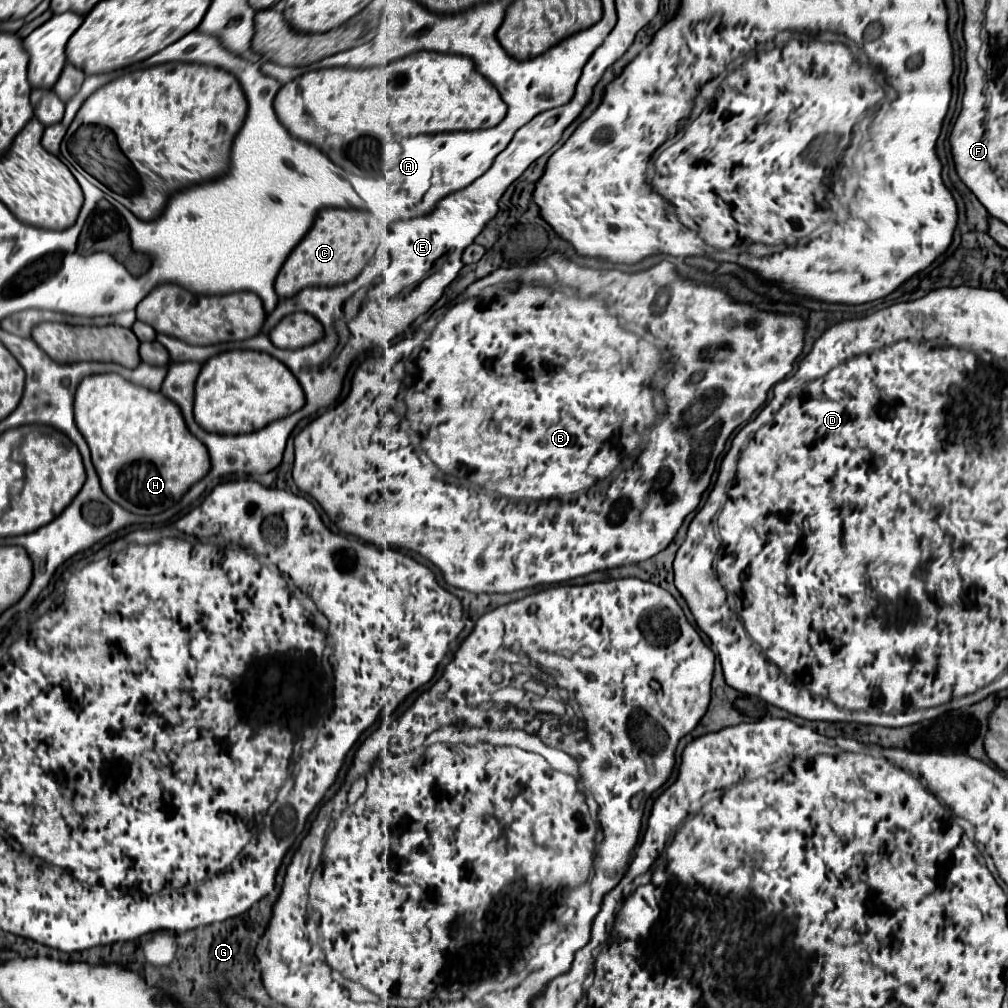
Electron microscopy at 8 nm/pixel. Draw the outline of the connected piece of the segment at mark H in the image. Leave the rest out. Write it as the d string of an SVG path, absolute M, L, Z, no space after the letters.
M94 374L80 382L74 400L74 420L90 446L102 490L106 490L108 498L132 514L152 516L172 508L190 490L190 486L210 472L208 450L198 438L190 434L178 406L164 394L136 386L118 374Z

